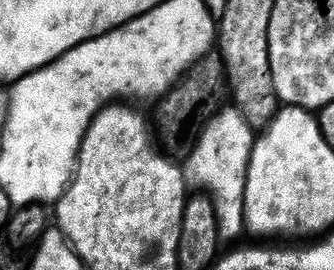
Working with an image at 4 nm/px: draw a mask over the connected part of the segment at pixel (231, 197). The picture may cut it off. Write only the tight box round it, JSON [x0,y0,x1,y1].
[184,120,256,242]

